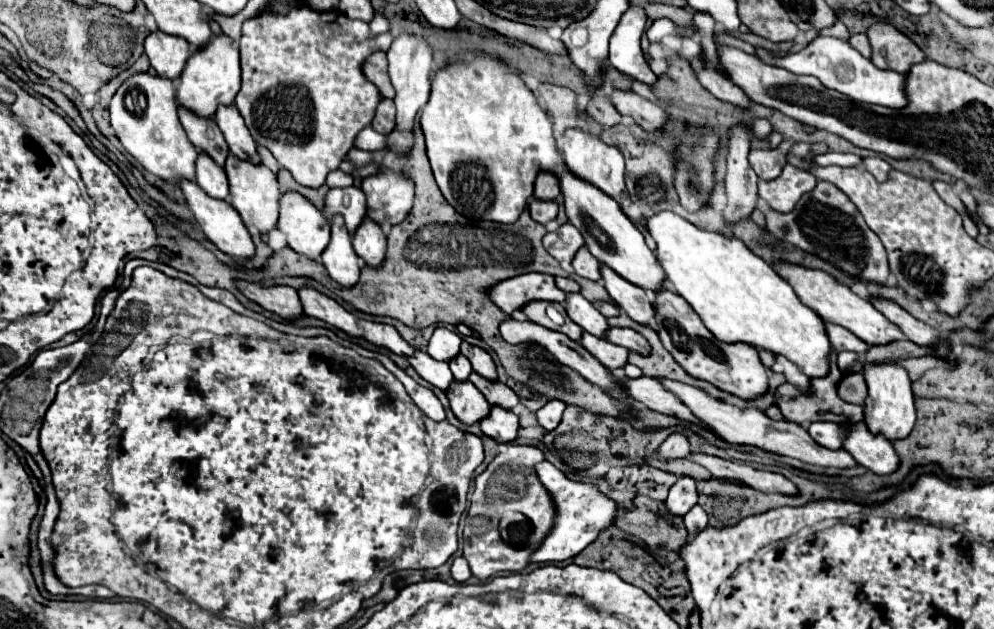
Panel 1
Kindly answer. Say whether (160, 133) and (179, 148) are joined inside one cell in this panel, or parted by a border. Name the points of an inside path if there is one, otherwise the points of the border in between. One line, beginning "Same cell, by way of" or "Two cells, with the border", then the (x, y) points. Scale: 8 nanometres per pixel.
Same cell, by way of (175, 134)

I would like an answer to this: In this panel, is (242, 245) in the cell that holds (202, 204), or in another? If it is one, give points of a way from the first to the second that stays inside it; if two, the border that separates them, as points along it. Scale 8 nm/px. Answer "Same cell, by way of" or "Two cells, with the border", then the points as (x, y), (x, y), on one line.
Same cell, by way of (215, 223)

